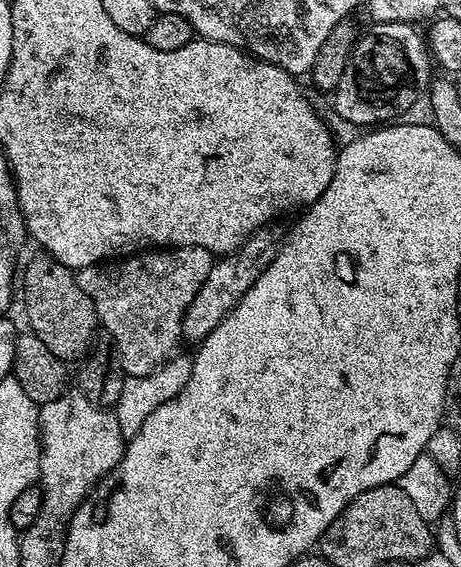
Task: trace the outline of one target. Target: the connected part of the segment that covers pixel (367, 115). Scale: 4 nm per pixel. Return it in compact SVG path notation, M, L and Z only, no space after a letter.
M377 22L369 27L357 37L334 91L337 116L352 126L364 126L360 128L395 119L395 114L403 115L404 110L425 97L434 77L425 35L421 31L419 34L413 23Z

